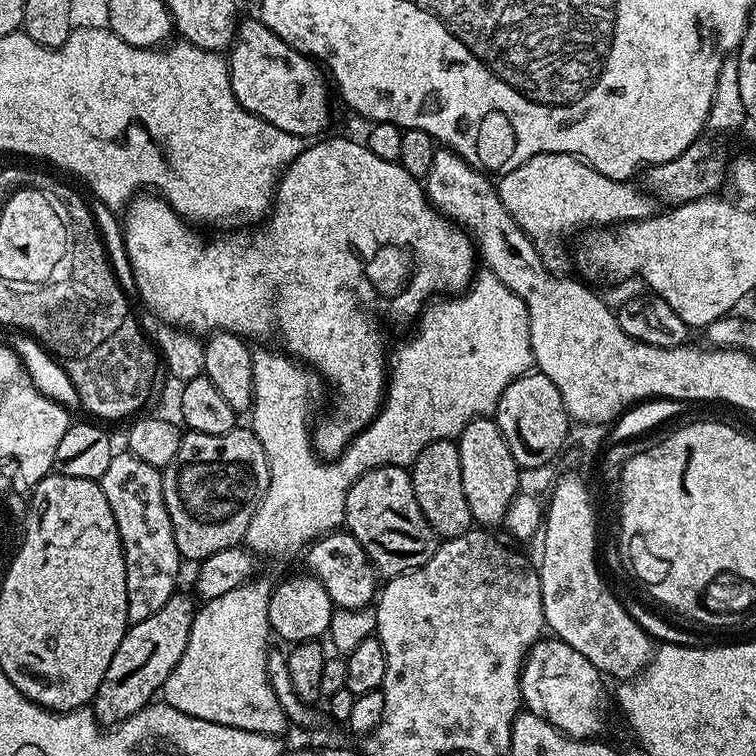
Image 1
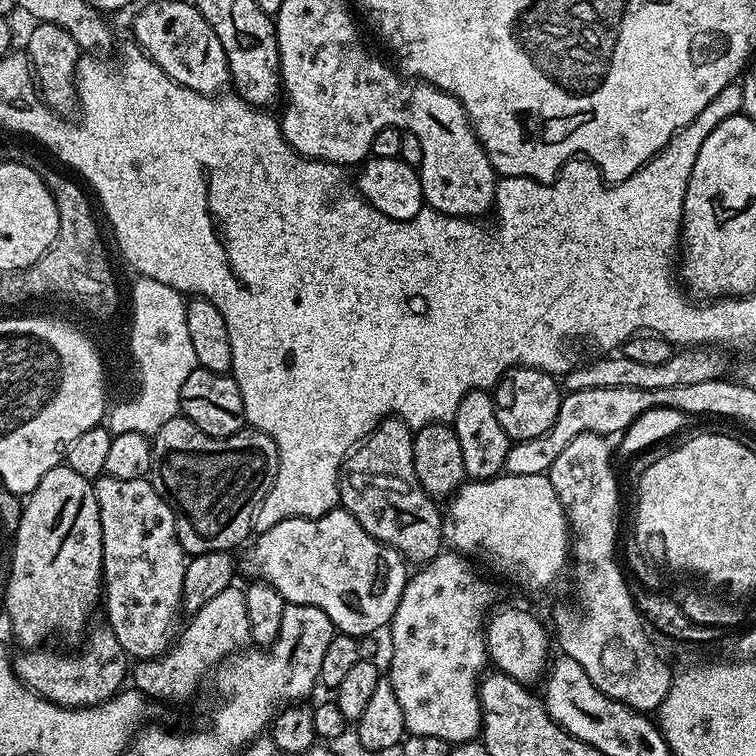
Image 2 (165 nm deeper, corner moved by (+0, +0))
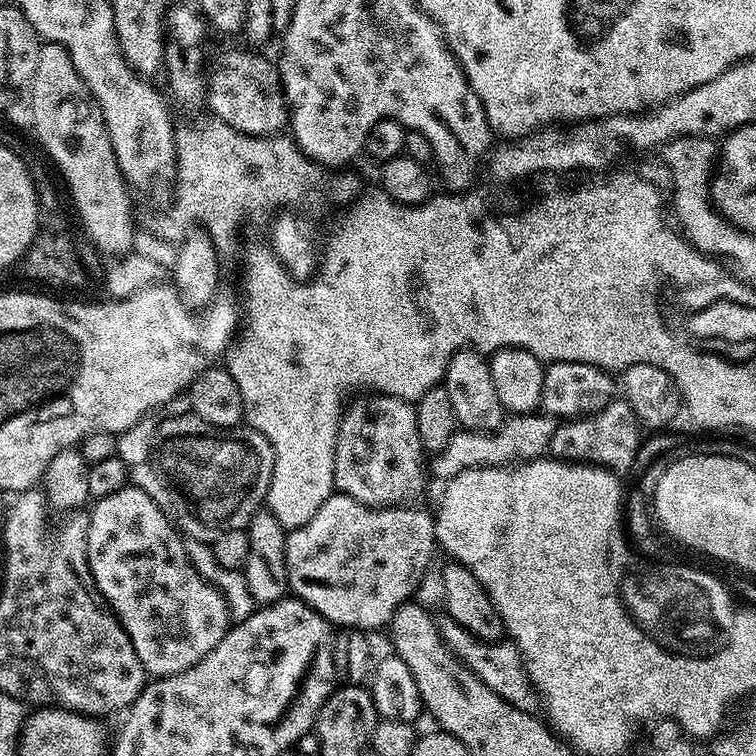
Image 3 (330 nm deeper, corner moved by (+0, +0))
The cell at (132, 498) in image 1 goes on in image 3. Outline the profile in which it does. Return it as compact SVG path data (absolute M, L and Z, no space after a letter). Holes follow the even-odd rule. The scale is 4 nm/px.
M125 486L113 493L106 494L105 497L97 499L91 505L91 508L92 512L89 511L87 513L88 561L90 562L90 570L94 574L94 582L98 586L98 590L104 595L108 605L112 607L112 612L118 618L122 630L126 630L126 634L134 646L134 654L138 654L138 662L142 662L145 673L152 678L173 676L179 672L190 670L190 666L194 666L202 658L206 658L206 654L210 654L210 650L214 650L214 646L218 646L218 642L222 642L222 638L228 633L230 617L228 607L226 606L226 598L211 582L203 580L198 574L198 570L194 570L194 566L184 549L184 540L178 531L177 525L160 509L158 502L154 502L154 498L150 498L150 494L146 494L142 490L131 486Z

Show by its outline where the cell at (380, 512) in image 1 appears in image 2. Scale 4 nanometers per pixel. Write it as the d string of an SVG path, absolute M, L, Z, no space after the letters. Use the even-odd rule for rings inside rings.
M385 418L372 429L371 434L364 437L359 444L345 457L339 471L339 503L354 518L358 518L358 526L366 530L378 542L398 550L405 561L416 566L423 566L435 556L440 555L445 547L444 518L442 508L428 491L418 482L418 474L414 470L414 432L399 418Z

